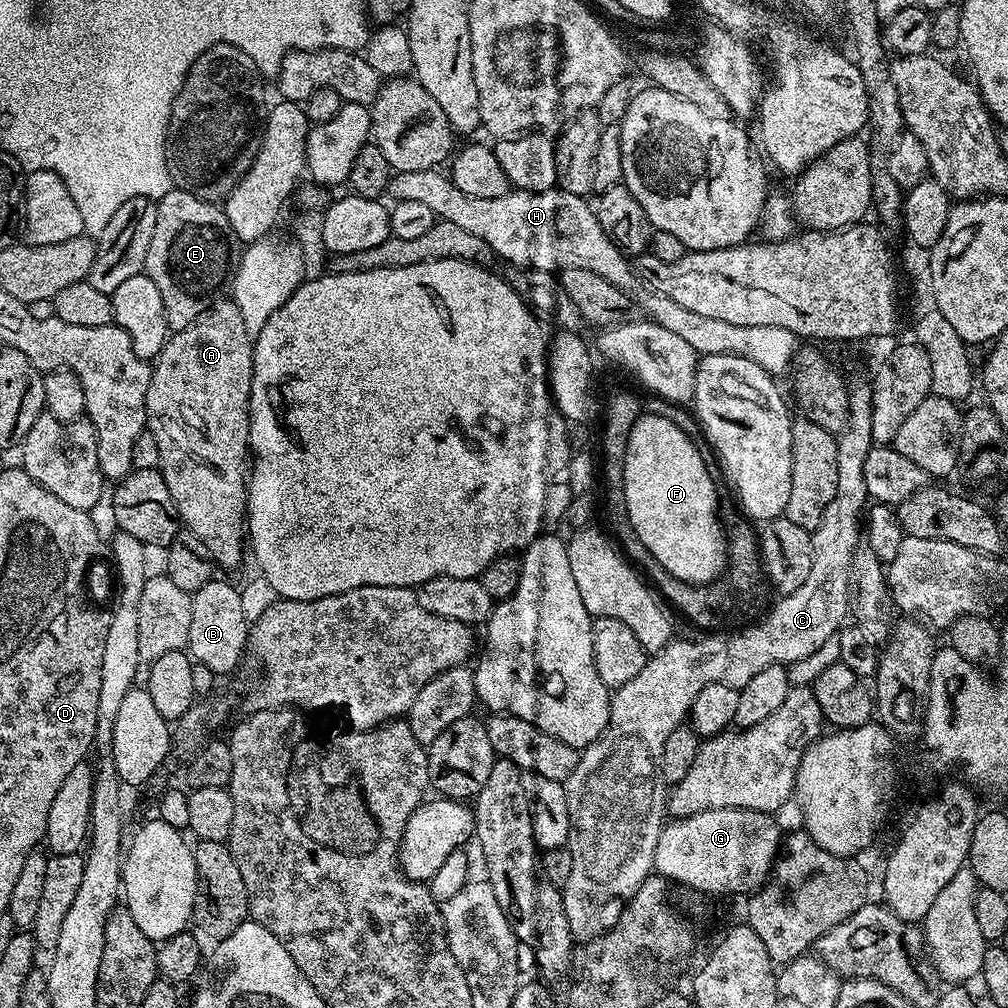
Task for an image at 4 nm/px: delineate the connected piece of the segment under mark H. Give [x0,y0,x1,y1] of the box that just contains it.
[390,168,798,377]

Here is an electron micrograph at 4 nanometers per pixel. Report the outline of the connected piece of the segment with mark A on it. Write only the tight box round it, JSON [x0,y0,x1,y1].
[146,298,254,568]

